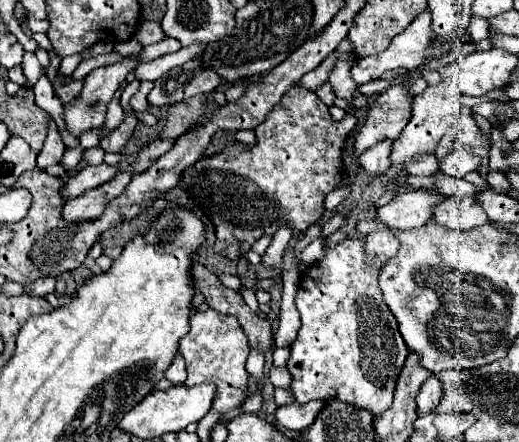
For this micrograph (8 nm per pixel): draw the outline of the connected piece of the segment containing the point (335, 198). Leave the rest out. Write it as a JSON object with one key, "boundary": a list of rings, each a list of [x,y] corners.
{"boundary":[[[342,187],[342,189],[334,189],[328,197],[326,197],[326,209],[328,211],[334,211],[342,201],[346,201],[346,197],[350,195],[350,189],[348,187]]]}

